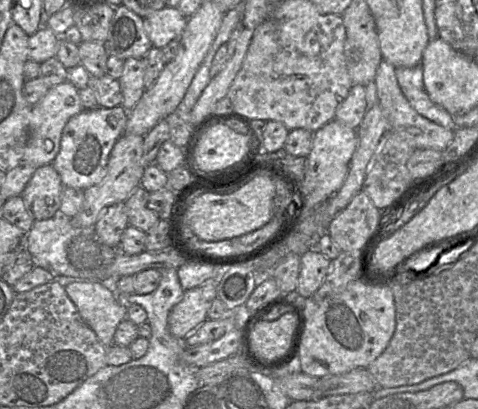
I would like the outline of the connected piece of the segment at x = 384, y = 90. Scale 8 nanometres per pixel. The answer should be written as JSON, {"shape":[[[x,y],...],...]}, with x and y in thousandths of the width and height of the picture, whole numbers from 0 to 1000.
{"shape":[[[799,147],[785,186],[791,252],[812,291],[818,318],[831,323],[864,364],[910,364],[927,369],[948,342],[950,318],[931,313],[874,279],[843,230],[831,193],[828,164]]]}

